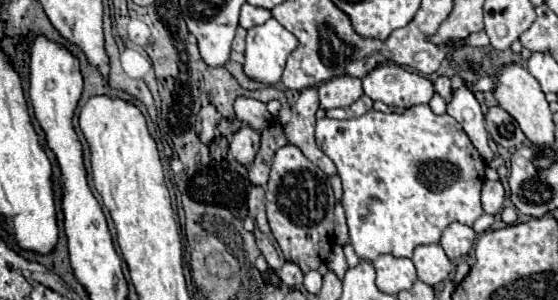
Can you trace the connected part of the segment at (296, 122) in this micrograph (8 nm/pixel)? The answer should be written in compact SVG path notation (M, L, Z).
M307 89L301 93L301 97L297 99L297 103L291 107L293 109L293 117L285 127L285 137L291 145L299 147L303 151L303 155L313 161L319 169L325 171L325 175L333 177L337 175L337 169L333 165L333 161L315 145L315 111L319 107L319 99L317 99L317 91L315 89Z

